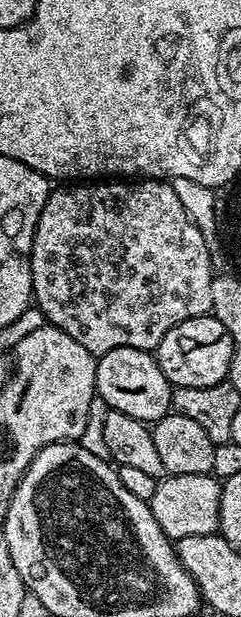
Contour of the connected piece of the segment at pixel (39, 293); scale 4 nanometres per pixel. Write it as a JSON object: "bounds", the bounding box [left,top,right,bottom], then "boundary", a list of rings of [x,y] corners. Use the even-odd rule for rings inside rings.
{"bounds":[30,180,216,356],"boundary":[[[86,180],[81,184],[62,184],[51,189],[48,200],[44,204],[44,212],[40,212],[40,220],[36,224],[36,232],[32,240],[30,253],[30,271],[32,272],[33,305],[42,310],[45,321],[51,326],[60,328],[76,340],[76,344],[84,344],[88,352],[101,356],[116,348],[136,348],[137,350],[157,351],[160,340],[176,328],[184,320],[192,320],[201,314],[212,311],[212,280],[216,277],[215,263],[208,256],[208,244],[204,244],[204,236],[200,236],[200,228],[188,216],[184,204],[180,204],[180,196],[176,196],[173,185],[166,180]]]}

